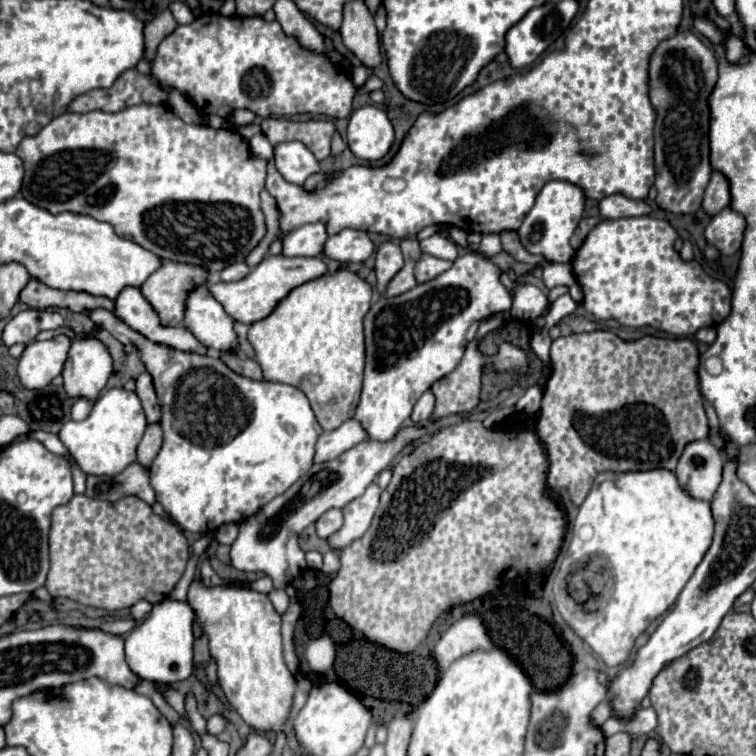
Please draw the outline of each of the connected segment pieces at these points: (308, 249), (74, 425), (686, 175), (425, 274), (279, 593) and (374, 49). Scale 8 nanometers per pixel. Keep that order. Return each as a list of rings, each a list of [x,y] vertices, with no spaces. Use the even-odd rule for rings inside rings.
[[[306,223],[284,237],[282,255],[286,255],[286,257],[318,257],[326,239],[328,239],[328,233],[326,233],[324,223]]]
[[[108,389],[96,403],[92,413],[84,421],[68,421],[60,429],[58,437],[88,475],[118,475],[130,463],[136,461],[136,447],[146,429],[146,415],[142,411],[140,399],[134,391],[126,389]]]
[[[678,31],[674,37],[664,39],[650,57],[650,101],[656,111],[654,141],[656,141],[656,203],[660,209],[672,213],[696,213],[702,205],[704,189],[710,181],[710,147],[708,147],[708,127],[710,127],[710,107],[708,97],[718,81],[718,59],[714,51],[692,31]]]
[[[422,255],[418,261],[416,261],[416,267],[414,267],[414,277],[418,283],[426,283],[426,281],[432,281],[436,275],[444,273],[448,267],[452,267],[452,261],[446,261],[446,259],[438,259],[434,255]]]
[[[274,589],[274,591],[268,593],[268,597],[270,597],[270,601],[274,603],[278,615],[284,615],[286,609],[288,609],[288,595],[286,595],[282,589]]]
[[[348,1],[344,5],[342,21],[342,41],[344,45],[368,67],[382,63],[380,55],[380,37],[374,27],[374,17],[370,15],[364,1]]]

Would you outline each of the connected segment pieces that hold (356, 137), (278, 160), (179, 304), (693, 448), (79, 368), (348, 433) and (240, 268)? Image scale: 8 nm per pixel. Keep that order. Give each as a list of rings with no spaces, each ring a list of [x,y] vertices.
[[[354,111],[348,123],[348,147],[358,159],[378,161],[394,145],[394,127],[386,111]]]
[[[300,141],[278,143],[274,147],[274,163],[276,163],[278,173],[288,183],[294,183],[294,185],[302,185],[310,175],[320,171],[316,157]]]
[[[168,261],[140,285],[140,291],[158,313],[162,325],[178,327],[184,319],[186,295],[192,287],[206,283],[204,275],[202,267]]]
[[[702,439],[684,449],[676,467],[676,477],[690,497],[712,501],[722,481],[722,467],[724,457],[720,451],[708,439]]]
[[[74,339],[62,371],[70,397],[94,401],[112,375],[112,357],[100,339]]]
[[[348,419],[334,431],[324,431],[316,443],[314,463],[326,463],[340,457],[344,451],[352,449],[356,443],[366,439],[366,431],[354,419]]]
[[[234,263],[234,265],[228,265],[228,267],[220,273],[220,281],[224,281],[224,283],[240,281],[240,279],[244,279],[248,273],[250,273],[250,267],[248,267],[246,263]]]

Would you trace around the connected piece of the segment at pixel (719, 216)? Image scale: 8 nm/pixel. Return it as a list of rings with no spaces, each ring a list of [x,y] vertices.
[[[724,207],[710,219],[706,227],[706,241],[714,245],[720,253],[734,255],[742,245],[744,229],[746,229],[746,219],[732,207]]]

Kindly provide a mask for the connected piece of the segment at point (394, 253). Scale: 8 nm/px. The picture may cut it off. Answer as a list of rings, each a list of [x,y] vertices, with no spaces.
[[[384,241],[376,251],[376,265],[374,265],[380,293],[386,291],[388,281],[400,271],[402,265],[404,265],[404,261],[402,261],[400,247],[396,243],[392,243],[392,241]]]

